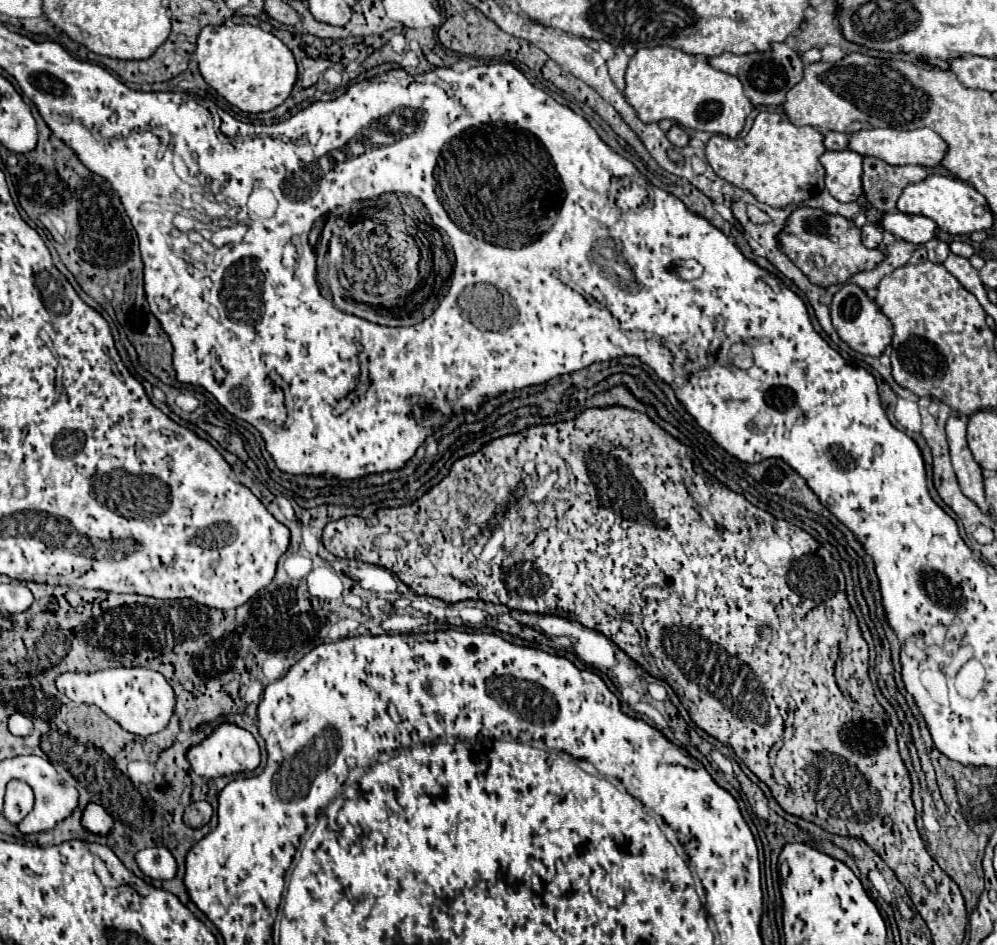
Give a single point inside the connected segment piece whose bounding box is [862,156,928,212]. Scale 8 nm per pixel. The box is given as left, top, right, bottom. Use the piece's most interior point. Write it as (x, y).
(886, 183)

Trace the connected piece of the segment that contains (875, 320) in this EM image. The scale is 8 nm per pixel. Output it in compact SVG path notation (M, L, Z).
M844 284L832 298L830 304L830 314L832 314L832 324L838 332L838 336L856 352L866 354L866 356L880 356L884 348L890 344L894 328L888 316L880 312L880 308L866 296L866 292L856 286L856 284Z

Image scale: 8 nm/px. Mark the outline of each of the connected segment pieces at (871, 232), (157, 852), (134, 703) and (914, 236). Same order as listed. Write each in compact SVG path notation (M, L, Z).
M866 222L866 224L862 226L862 242L864 242L864 246L868 246L868 248L878 248L878 246L882 244L882 234L878 232L878 228L876 228L874 224Z
M164 846L144 848L136 852L136 864L142 870L142 874L152 880L172 880L178 872L176 858Z
M122 666L96 672L66 672L58 676L56 686L74 702L96 704L110 718L114 718L126 732L138 734L142 738L162 732L176 710L176 694L172 686L168 684L168 680L164 680L164 676L160 676L160 672L148 668Z
M902 212L884 214L880 224L894 236L912 244L926 244L936 236L936 222L926 216L908 216Z

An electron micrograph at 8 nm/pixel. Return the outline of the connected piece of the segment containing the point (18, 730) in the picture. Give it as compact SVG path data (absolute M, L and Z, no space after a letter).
M19 712L12 714L10 720L8 720L8 728L10 728L10 732L16 734L16 736L26 736L32 727L32 720L28 720L27 716Z

